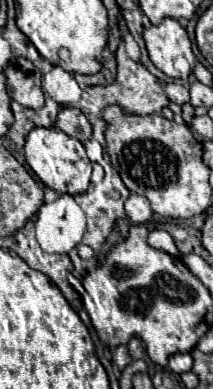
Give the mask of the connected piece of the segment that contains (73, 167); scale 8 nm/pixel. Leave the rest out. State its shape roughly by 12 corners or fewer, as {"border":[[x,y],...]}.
{"border":[[51,127],[25,139],[25,161],[57,193],[87,191],[79,139]]}

